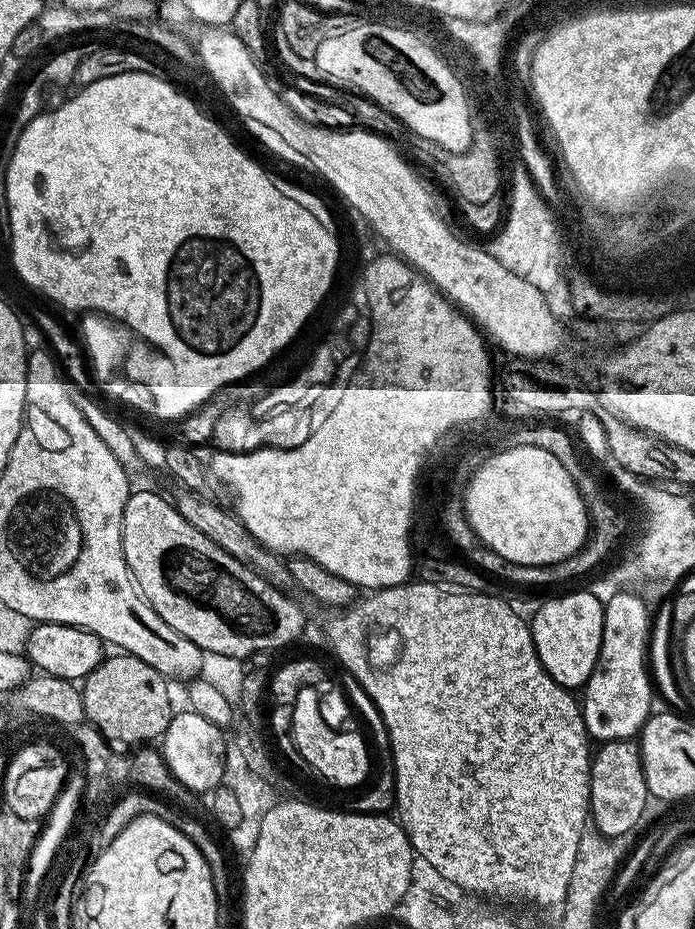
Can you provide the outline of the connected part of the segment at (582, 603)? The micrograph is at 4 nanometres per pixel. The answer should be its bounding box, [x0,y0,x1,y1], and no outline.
[530,590,604,689]

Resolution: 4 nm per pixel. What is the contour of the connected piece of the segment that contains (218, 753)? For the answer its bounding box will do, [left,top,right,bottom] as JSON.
[162,710,225,794]

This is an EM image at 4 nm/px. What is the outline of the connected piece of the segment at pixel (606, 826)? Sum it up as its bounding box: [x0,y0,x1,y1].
[590,739,650,837]

